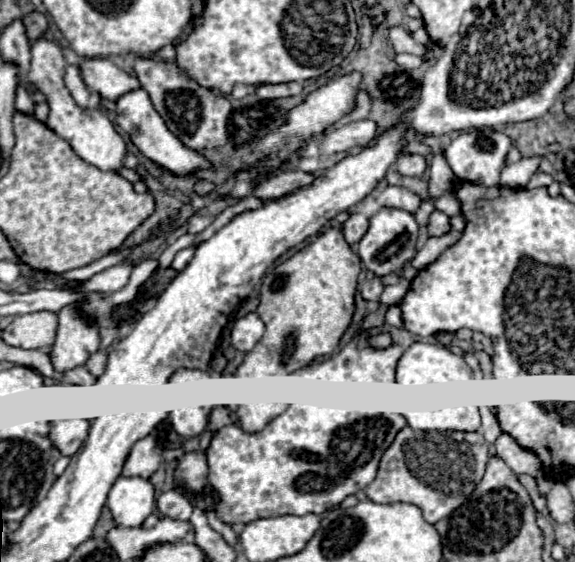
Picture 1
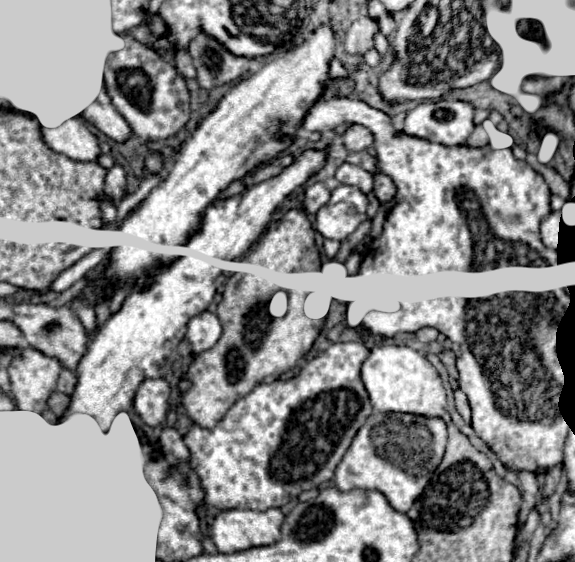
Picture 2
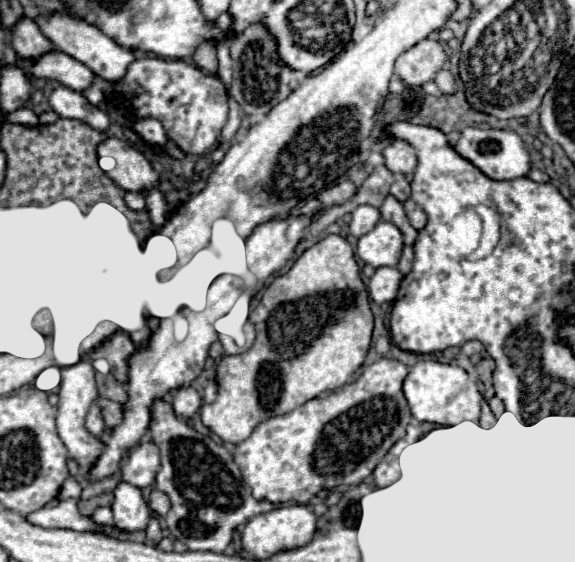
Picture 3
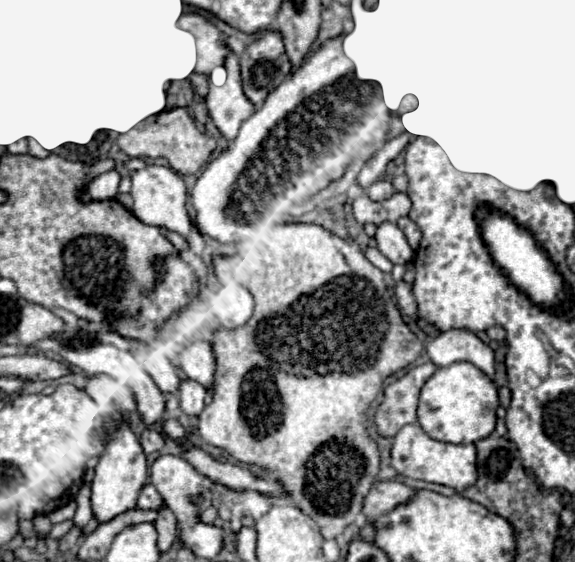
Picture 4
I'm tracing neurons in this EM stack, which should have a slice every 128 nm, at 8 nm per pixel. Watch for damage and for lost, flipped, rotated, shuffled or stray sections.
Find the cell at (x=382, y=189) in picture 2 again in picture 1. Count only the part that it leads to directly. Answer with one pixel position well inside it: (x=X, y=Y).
(x=439, y=223)

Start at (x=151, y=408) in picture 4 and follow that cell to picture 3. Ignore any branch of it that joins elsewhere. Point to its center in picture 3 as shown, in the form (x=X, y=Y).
(x=114, y=355)

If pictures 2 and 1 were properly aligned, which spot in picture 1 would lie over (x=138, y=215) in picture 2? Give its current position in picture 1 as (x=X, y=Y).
(x=179, y=217)

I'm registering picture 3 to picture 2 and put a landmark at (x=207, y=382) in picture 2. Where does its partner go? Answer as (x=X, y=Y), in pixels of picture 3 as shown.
(x=244, y=390)

